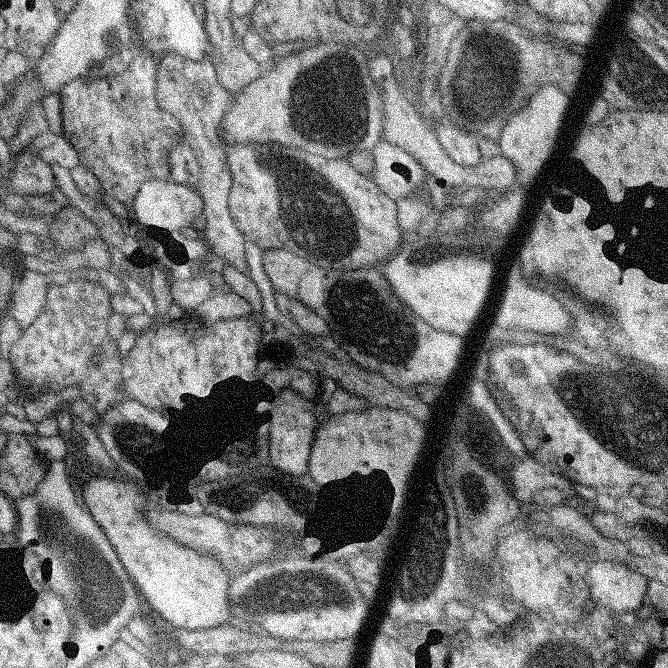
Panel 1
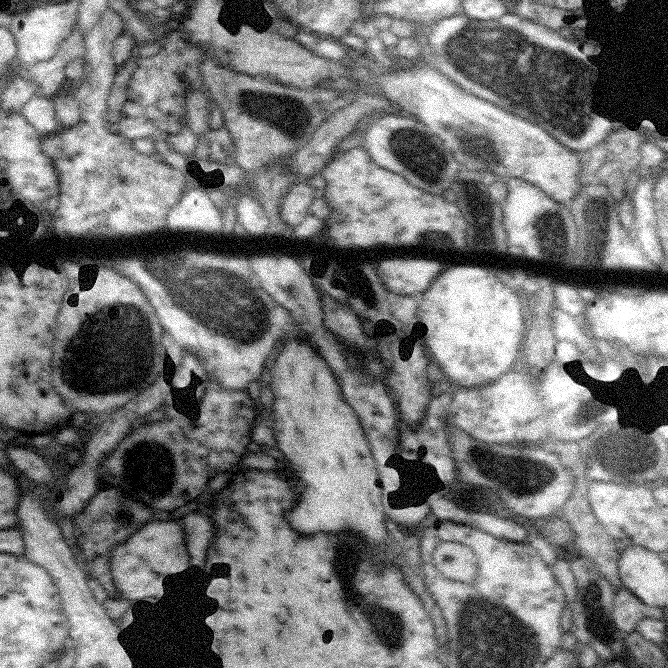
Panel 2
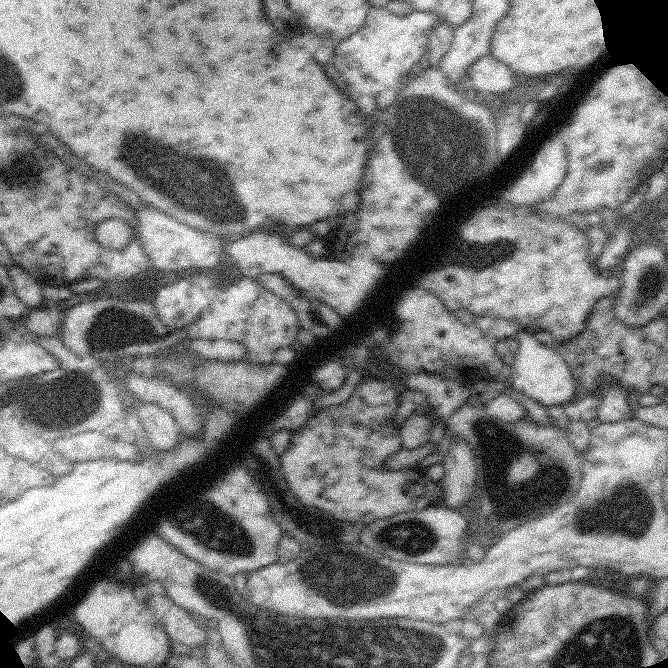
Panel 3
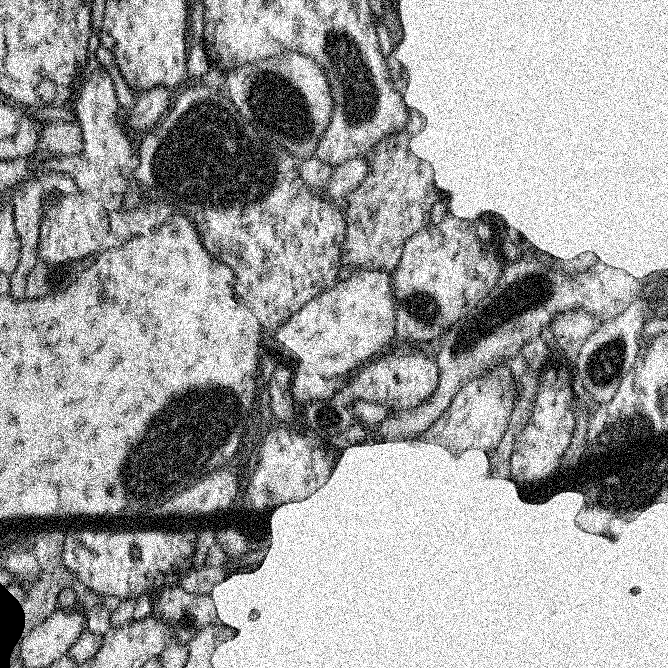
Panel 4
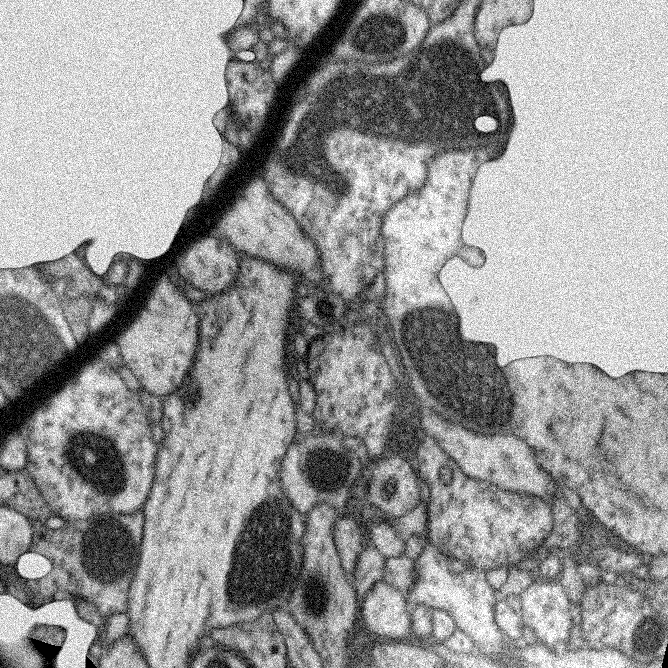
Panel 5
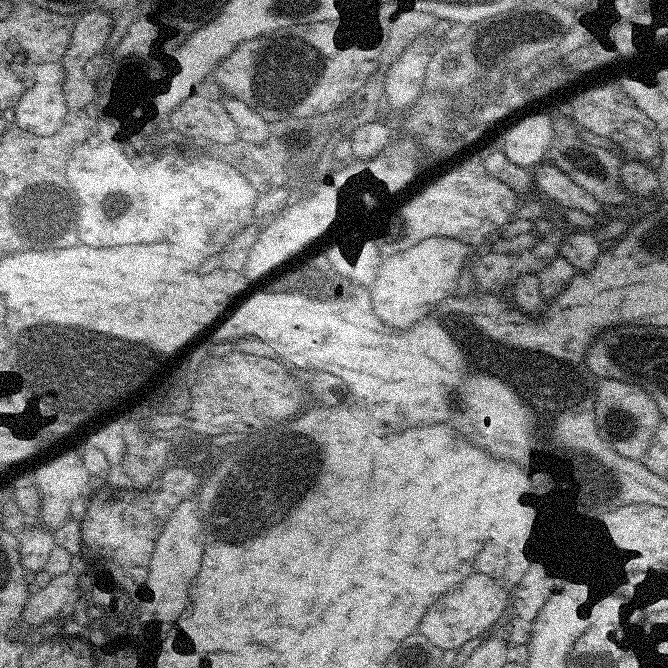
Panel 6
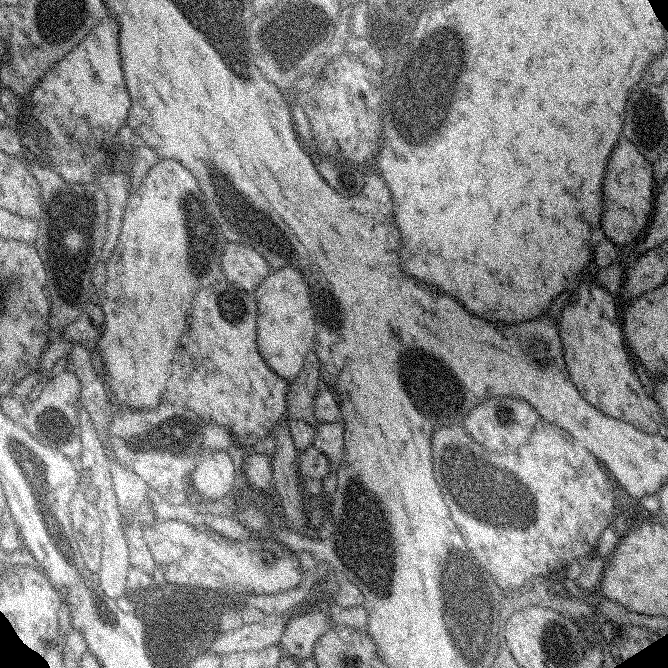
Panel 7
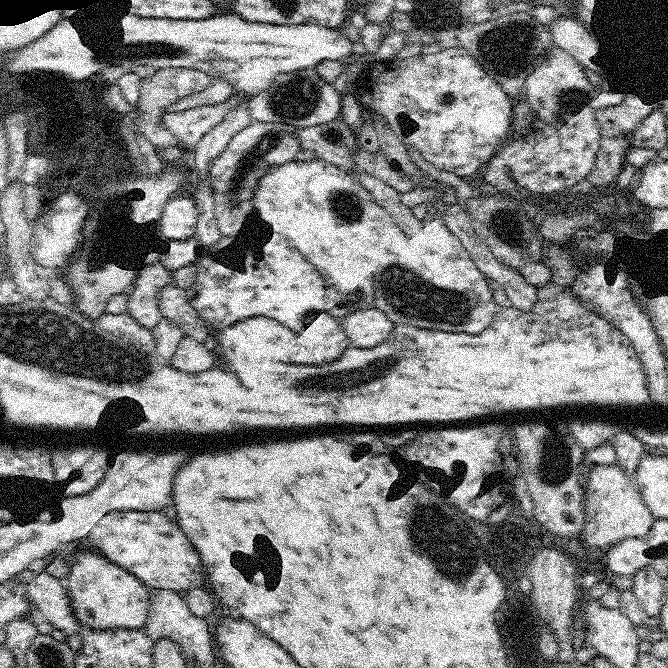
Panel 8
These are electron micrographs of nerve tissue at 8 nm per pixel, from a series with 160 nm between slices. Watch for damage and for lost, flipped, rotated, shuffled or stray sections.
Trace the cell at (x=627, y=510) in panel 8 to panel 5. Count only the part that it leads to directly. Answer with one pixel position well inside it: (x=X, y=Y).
(x=468, y=599)

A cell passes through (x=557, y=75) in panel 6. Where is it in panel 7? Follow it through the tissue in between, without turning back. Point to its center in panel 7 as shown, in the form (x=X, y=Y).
(x=249, y=566)

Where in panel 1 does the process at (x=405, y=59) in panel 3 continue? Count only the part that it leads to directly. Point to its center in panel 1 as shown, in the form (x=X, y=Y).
(x=543, y=142)

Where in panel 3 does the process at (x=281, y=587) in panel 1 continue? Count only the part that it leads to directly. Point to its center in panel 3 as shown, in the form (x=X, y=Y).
(x=279, y=660)

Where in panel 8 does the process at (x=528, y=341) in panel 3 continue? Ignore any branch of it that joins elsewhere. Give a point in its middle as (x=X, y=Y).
(x=179, y=221)

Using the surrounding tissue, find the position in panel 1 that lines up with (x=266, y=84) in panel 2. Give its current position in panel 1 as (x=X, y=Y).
(x=48, y=300)

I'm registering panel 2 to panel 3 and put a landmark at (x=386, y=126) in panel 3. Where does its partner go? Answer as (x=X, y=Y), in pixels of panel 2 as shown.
(x=180, y=508)

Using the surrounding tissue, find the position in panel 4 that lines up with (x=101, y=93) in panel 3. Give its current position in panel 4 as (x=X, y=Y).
(x=61, y=478)

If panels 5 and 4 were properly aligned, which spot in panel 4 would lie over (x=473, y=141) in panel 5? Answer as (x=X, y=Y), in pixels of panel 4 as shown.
(x=171, y=195)

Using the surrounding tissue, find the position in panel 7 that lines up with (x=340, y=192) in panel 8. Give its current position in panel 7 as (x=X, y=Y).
(x=104, y=340)

